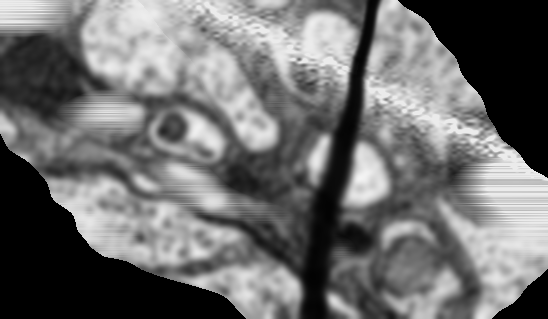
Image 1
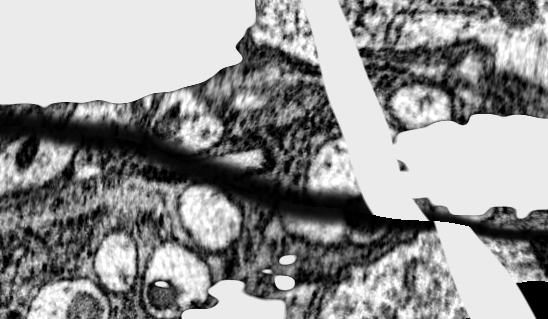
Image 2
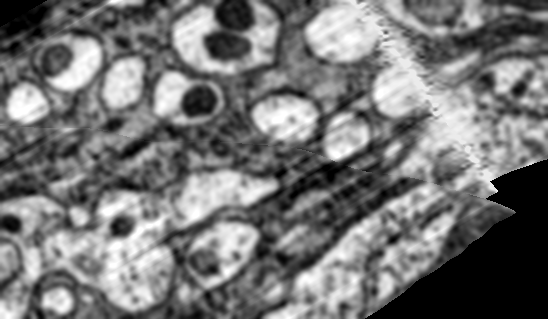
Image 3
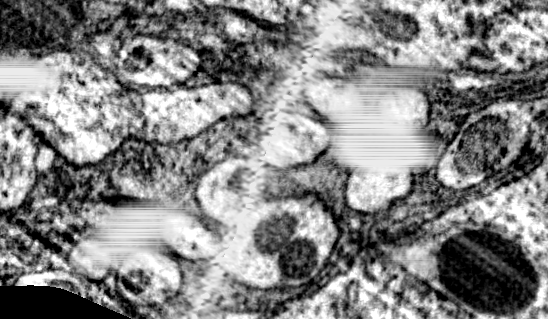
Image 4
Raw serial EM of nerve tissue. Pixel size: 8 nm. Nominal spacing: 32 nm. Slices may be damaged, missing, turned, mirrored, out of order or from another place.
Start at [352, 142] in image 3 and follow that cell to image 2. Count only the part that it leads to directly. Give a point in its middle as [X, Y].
[424, 114]

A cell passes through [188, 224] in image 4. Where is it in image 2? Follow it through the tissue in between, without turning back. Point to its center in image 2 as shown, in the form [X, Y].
[208, 215]

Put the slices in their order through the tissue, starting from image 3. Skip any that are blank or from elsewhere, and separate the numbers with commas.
3, 2, 4, 1

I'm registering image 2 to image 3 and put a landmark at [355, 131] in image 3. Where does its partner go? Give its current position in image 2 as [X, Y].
[432, 114]

